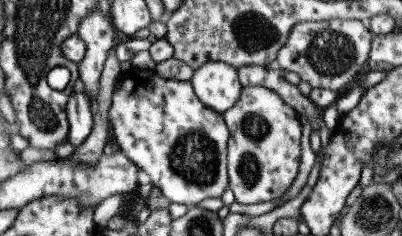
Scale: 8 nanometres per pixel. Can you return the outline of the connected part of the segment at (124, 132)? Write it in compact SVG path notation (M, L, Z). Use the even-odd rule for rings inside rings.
M129 66L120 72L120 81L113 87L108 111L108 125L112 127L114 141L122 154L150 178L160 193L171 203L193 204L220 197L227 185L228 130L218 112L204 107L194 97L189 81L160 78L154 71L134 69Z

